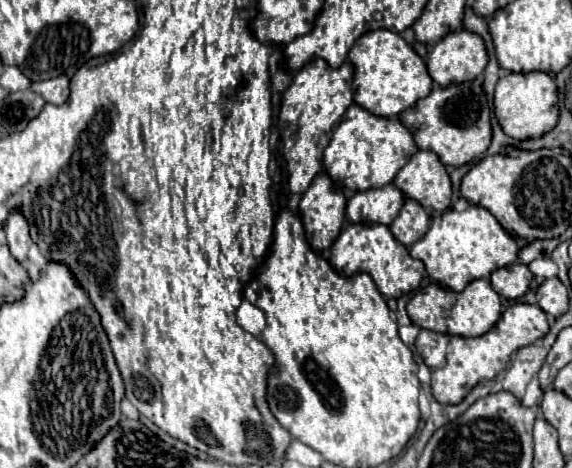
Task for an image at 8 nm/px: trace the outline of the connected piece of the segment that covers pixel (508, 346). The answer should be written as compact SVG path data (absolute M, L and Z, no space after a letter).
M513 304L483 336L465 338L421 330L415 340L415 348L431 370L431 392L435 400L441 404L459 404L475 384L495 378L505 368L505 364L509 364L509 356L517 348L533 344L533 340L539 340L545 336L545 332L549 332L549 322L537 304Z

